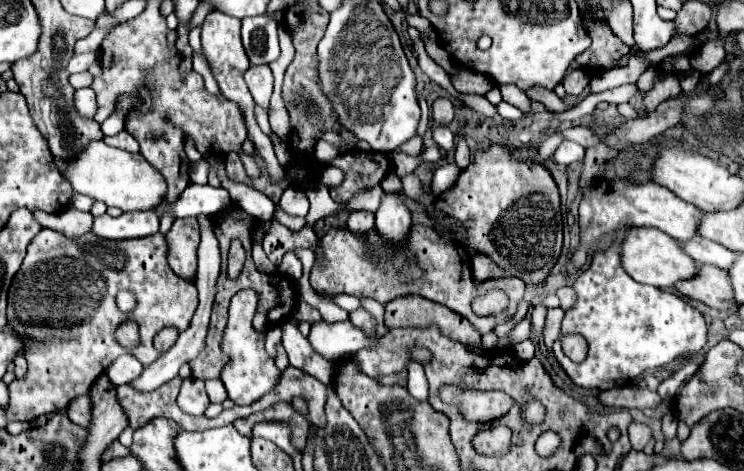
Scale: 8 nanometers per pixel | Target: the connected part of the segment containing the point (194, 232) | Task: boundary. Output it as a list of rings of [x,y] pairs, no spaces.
[[[177,218],[171,226],[171,230],[167,232],[165,240],[167,240],[167,248],[169,248],[167,260],[169,260],[171,270],[185,280],[193,278],[197,272],[197,248],[199,248],[199,222],[197,222],[197,218]]]

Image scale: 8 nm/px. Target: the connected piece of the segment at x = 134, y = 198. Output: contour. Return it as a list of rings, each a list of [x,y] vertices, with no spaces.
[[[93,140],[79,154],[63,160],[61,174],[75,192],[93,200],[101,200],[107,206],[117,206],[123,212],[151,210],[161,202],[165,192],[165,178],[153,170],[153,166],[141,154],[107,146],[103,140]]]

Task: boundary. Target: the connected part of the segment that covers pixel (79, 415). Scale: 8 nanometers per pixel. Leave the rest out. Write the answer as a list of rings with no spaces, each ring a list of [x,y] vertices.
[[[79,396],[79,398],[71,400],[71,404],[67,406],[67,416],[69,416],[69,420],[73,420],[75,424],[85,428],[89,424],[89,398]]]

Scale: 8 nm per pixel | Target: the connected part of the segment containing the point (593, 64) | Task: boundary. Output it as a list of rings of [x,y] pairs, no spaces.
[[[597,16],[583,18],[583,28],[591,36],[593,44],[581,56],[575,58],[581,70],[587,70],[589,74],[597,76],[611,68],[617,68],[615,62],[629,54],[629,48]]]

